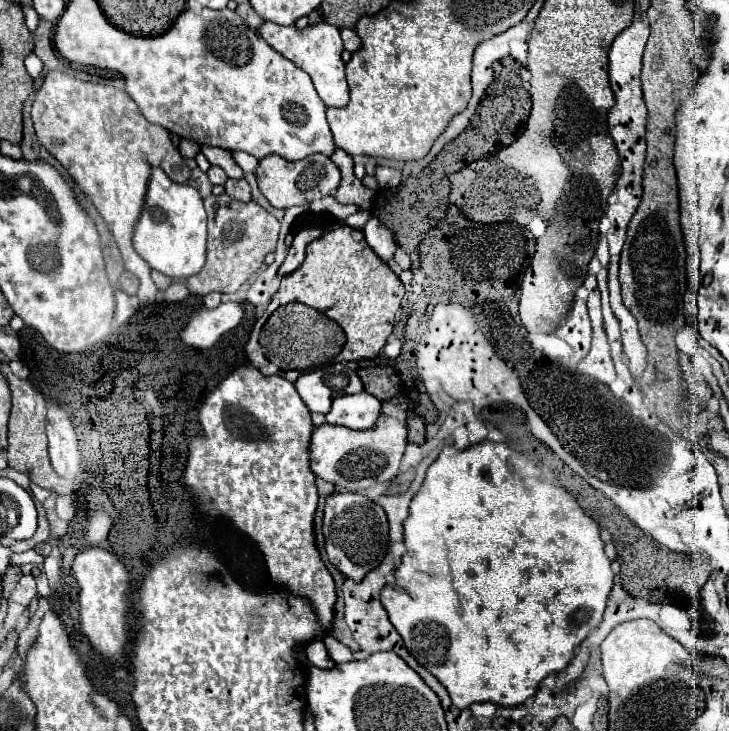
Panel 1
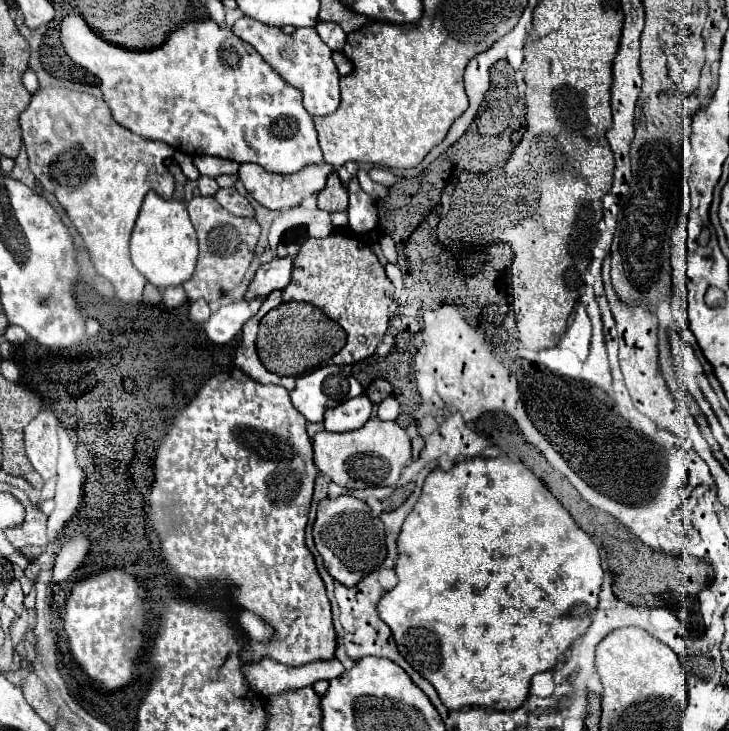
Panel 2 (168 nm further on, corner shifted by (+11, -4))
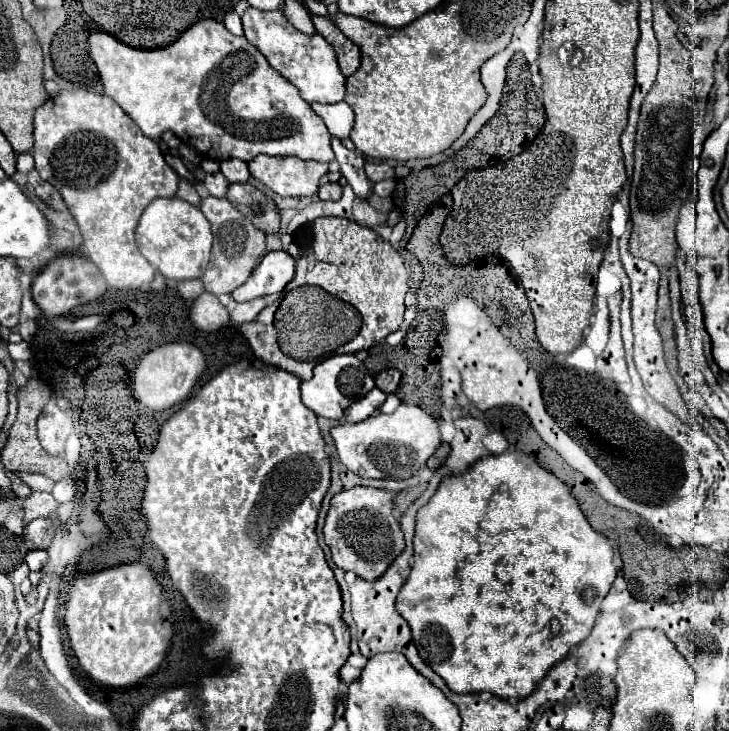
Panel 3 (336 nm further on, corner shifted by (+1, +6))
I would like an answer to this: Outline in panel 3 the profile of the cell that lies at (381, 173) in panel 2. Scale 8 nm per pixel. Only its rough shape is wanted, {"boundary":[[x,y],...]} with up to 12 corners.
{"boundary":[[367,162],[365,172],[371,182],[395,176],[393,168],[385,162]]}

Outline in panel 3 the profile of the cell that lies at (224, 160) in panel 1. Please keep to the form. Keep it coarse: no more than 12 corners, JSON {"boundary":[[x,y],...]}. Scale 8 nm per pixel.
{"boundary":[[221,160],[229,182],[247,182],[249,168],[243,160]]}

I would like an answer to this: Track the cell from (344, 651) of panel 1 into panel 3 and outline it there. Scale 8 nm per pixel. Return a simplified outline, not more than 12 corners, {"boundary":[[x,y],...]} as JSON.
{"boundary":[[345,664],[339,674],[342,682],[341,691],[346,693],[349,680],[361,674],[359,668]]}

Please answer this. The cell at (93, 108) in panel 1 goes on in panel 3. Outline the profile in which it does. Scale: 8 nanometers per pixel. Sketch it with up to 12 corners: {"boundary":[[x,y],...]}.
{"boundary":[[107,94],[35,110],[35,168],[107,284],[155,268],[135,244],[179,174]]}

